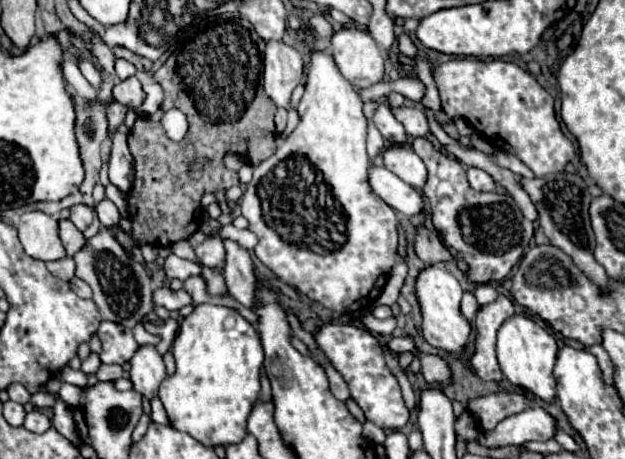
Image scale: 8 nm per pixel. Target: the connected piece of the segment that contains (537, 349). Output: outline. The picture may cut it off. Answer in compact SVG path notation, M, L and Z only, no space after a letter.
M514 315L508 319L500 329L498 329L498 343L496 343L496 353L498 353L498 363L504 373L504 377L516 387L516 389L526 389L534 397L542 399L544 403L552 403L556 397L556 381L552 375L558 347L554 337L538 327L532 319Z

